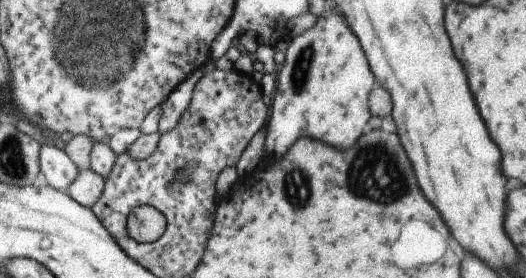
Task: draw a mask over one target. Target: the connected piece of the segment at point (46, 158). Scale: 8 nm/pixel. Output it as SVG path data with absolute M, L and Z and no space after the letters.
M40 144L38 165L45 183L60 191L67 191L79 170L63 150L47 144Z

